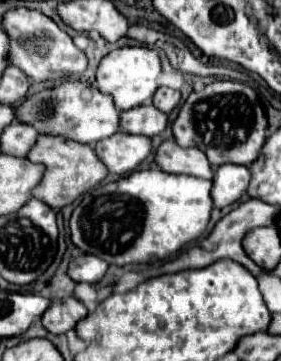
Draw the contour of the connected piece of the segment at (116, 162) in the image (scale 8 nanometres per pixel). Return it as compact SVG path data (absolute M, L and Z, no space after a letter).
M117 132L95 144L95 154L107 166L109 172L125 176L133 172L151 152L151 140L147 136L133 136Z

